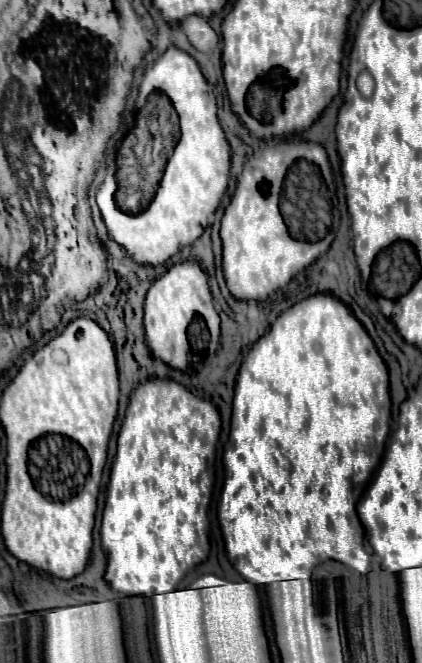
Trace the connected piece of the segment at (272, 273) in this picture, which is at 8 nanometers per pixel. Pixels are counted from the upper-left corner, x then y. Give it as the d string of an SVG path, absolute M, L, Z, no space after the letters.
M272 140L270 143L260 142L260 146L257 146L256 150L258 156L248 158L246 164L244 164L244 172L238 178L236 192L232 196L230 206L224 212L222 230L220 230L222 244L224 244L222 268L224 268L226 284L228 284L230 292L232 292L232 296L242 298L242 300L262 300L262 298L270 296L272 292L276 292L278 288L286 286L298 272L302 272L306 266L310 266L310 262L314 262L320 254L324 254L332 244L332 238L334 238L331 232L324 239L314 243L296 240L296 238L290 236L290 232L288 232L288 228L284 224L284 218L282 218L280 210L278 210L278 196L280 196L280 190L282 190L282 180L284 180L284 174L286 174L286 170L290 168L290 164L294 160L306 158L306 160L312 160L312 162L320 164L320 170L322 170L326 182L332 180L332 168L330 168L330 162L326 158L324 148L320 144L312 144L312 142Z

